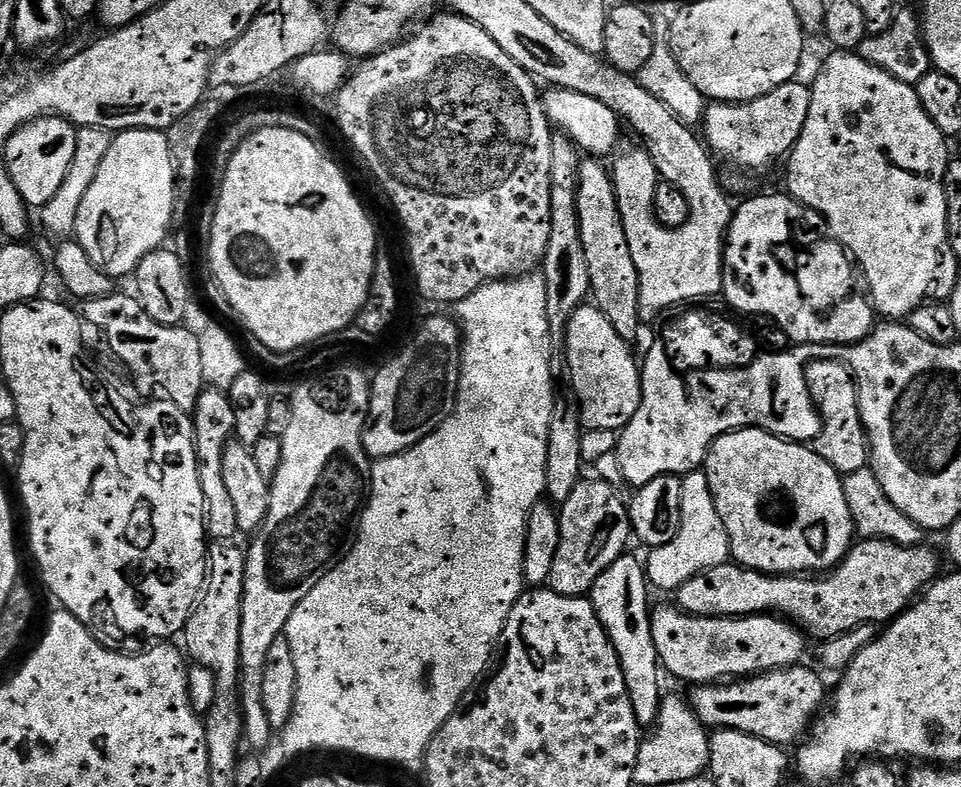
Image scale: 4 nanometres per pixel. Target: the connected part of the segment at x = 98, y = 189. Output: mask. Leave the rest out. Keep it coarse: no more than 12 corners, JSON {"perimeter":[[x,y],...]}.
{"perimeter":[[155,128],[121,132],[75,239],[131,277],[170,236],[176,164]]}

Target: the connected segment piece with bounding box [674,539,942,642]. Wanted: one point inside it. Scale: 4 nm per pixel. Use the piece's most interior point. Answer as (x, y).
(877, 580)

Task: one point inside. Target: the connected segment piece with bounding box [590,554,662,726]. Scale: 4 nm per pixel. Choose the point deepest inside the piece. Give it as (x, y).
(620, 597)

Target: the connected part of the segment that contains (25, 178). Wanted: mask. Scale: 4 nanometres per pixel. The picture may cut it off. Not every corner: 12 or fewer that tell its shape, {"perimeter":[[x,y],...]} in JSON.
{"perimeter":[[60,117],[20,128],[2,162],[29,209],[58,194],[76,128]]}

